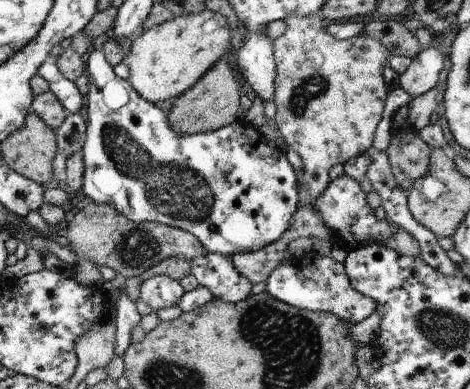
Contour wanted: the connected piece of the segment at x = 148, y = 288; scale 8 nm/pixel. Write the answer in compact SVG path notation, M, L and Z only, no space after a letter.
M158 275L144 280L139 295L152 307L153 311L157 311L163 307L177 306L184 293L183 287L177 280L166 275Z

